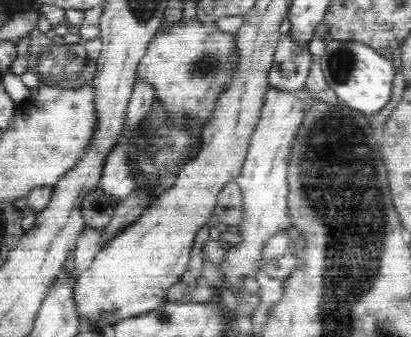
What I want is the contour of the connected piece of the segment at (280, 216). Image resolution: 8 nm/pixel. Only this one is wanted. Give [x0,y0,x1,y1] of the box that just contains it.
[222,87,318,291]

